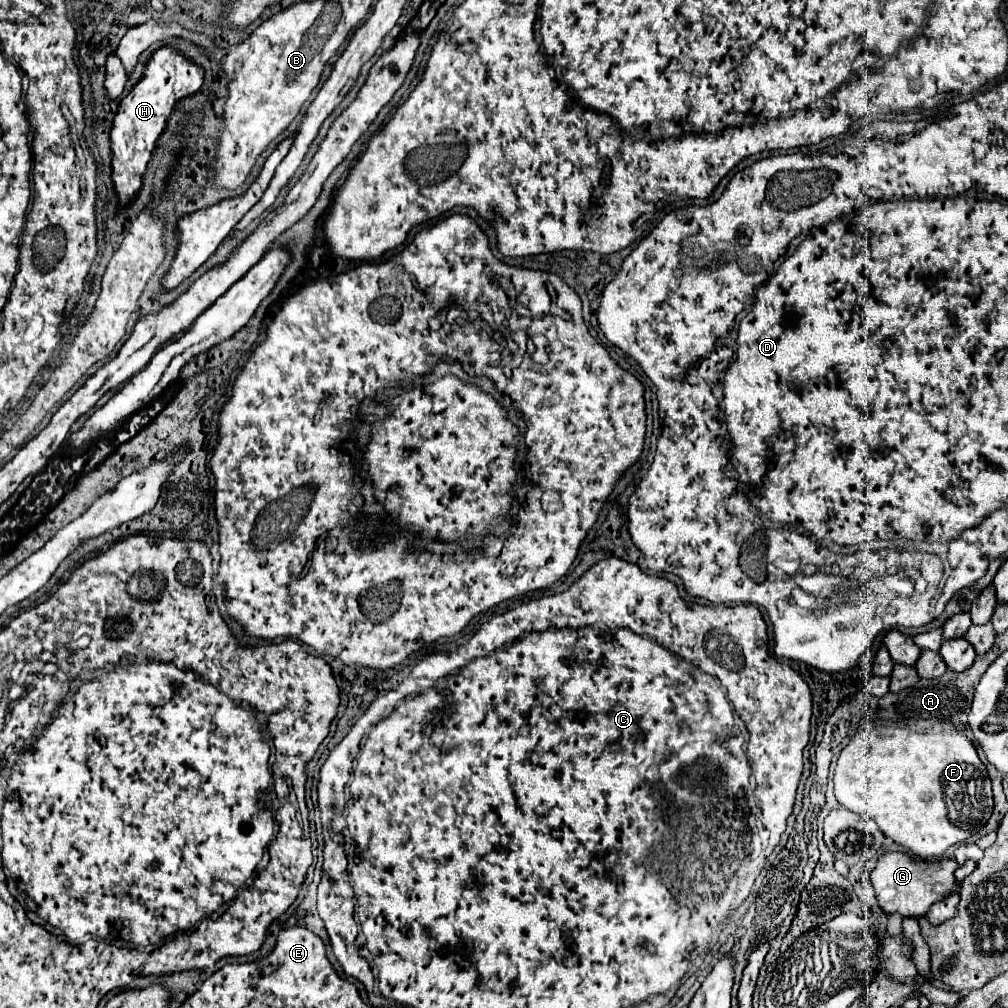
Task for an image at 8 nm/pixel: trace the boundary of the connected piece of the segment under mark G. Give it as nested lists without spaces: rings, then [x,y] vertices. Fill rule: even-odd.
[[[887,852],[883,854],[875,868],[871,870],[871,886],[875,890],[877,902],[885,914],[901,914],[901,916],[925,916],[933,902],[943,900],[953,890],[957,890],[955,870],[959,868],[957,860],[941,858],[941,860],[921,860],[909,856],[905,852]]]

